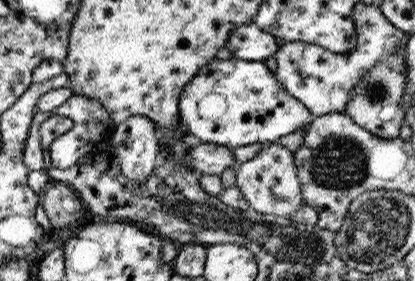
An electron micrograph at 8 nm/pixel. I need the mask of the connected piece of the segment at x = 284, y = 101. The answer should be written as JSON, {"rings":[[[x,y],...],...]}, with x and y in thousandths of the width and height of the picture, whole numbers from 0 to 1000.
{"rings":[[[561,203],[545,217],[520,206],[470,263],[463,288],[441,313],[431,352],[431,413],[472,502],[547,516],[552,527],[670,502],[696,473],[725,459],[737,466],[759,423],[737,374],[701,345],[701,331],[672,295],[670,274],[663,274],[636,221]]]}

